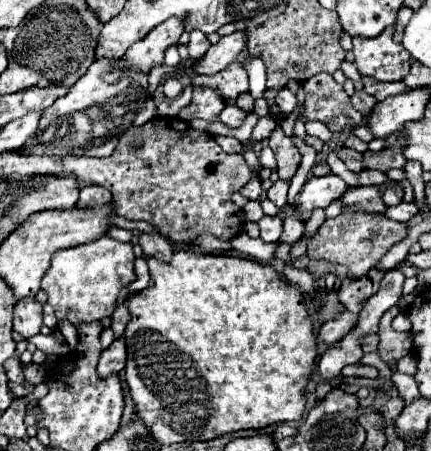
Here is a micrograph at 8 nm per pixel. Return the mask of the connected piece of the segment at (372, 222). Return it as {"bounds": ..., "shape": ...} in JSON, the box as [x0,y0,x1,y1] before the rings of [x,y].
{"bounds":[306,206,406,278],"shape":[[[354,206],[342,208],[336,218],[324,220],[324,224],[316,230],[316,234],[308,242],[306,254],[316,260],[328,260],[334,264],[342,264],[350,270],[354,278],[364,276],[376,262],[390,250],[392,244],[400,242],[406,236],[406,224],[386,218],[384,214],[370,214],[366,210],[356,210]]]}

